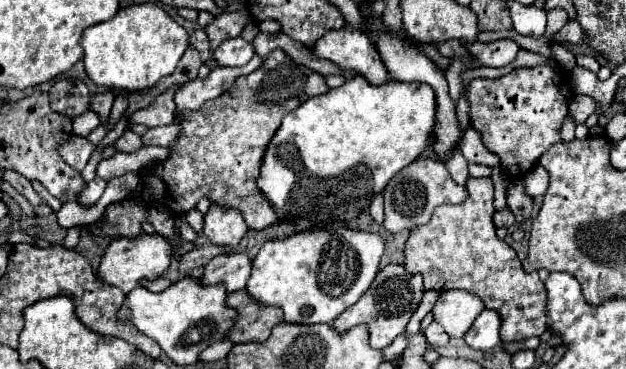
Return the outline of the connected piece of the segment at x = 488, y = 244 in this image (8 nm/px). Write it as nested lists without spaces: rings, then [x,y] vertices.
[[[491,179],[467,181],[467,199],[459,205],[441,205],[427,225],[411,229],[405,243],[405,269],[421,275],[425,291],[463,289],[477,295],[485,309],[493,309],[501,317],[501,339],[521,341],[541,335],[547,329],[545,301],[547,291],[537,273],[525,273],[515,251],[499,241],[493,225],[493,189]]]

